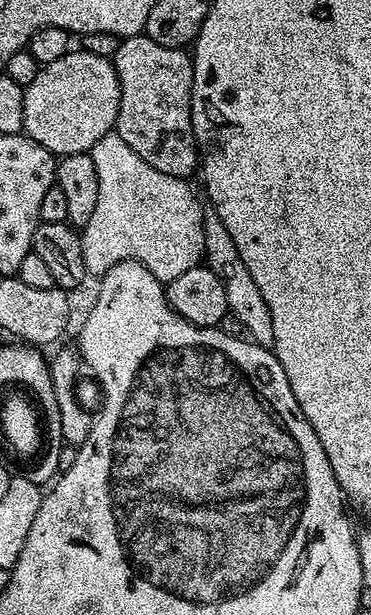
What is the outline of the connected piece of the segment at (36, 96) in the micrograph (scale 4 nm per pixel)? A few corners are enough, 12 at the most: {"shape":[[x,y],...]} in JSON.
{"shape":[[72,50],[24,88],[23,132],[90,153],[121,102],[108,57]]}

